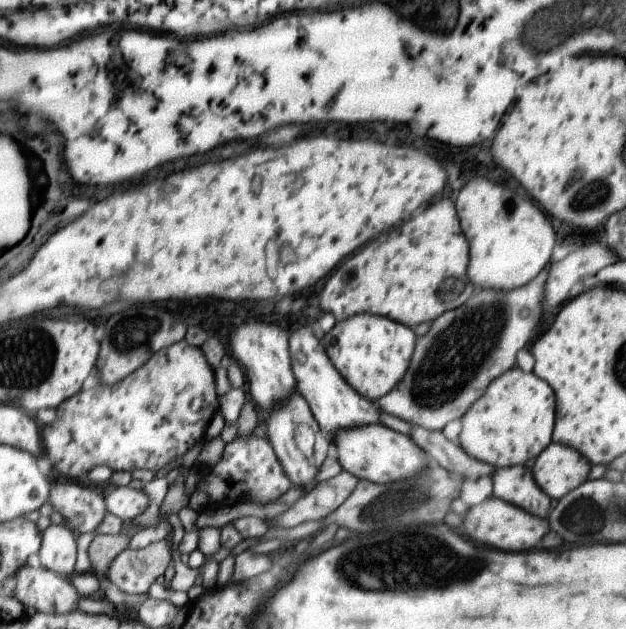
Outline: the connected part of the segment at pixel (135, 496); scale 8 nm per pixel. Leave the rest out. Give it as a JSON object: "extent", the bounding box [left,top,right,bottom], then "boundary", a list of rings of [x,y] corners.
{"extent":[105,487,148,521],"boundary":[[[116,487],[105,497],[107,511],[124,521],[132,521],[134,517],[144,513],[148,507],[148,495],[134,487]]]}

